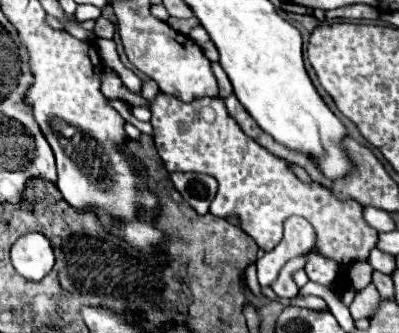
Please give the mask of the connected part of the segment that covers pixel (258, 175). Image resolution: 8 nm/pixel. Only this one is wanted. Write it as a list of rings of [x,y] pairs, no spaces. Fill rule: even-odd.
[[[160,92],[151,101],[151,124],[155,128],[155,146],[169,172],[201,172],[209,174],[219,182],[219,192],[215,202],[211,202],[211,214],[225,218],[237,214],[241,228],[257,242],[259,248],[271,250],[283,238],[285,218],[297,214],[309,220],[317,232],[315,248],[339,262],[341,276],[335,288],[349,286],[345,270],[355,260],[367,260],[369,252],[377,242],[377,230],[369,228],[363,220],[363,206],[347,200],[337,200],[327,188],[319,184],[303,184],[287,168],[287,162],[267,152],[253,138],[245,136],[237,122],[227,114],[227,108],[221,98],[199,98],[189,104],[181,102],[175,96]],[[203,108],[215,112],[213,120],[201,116]]]

